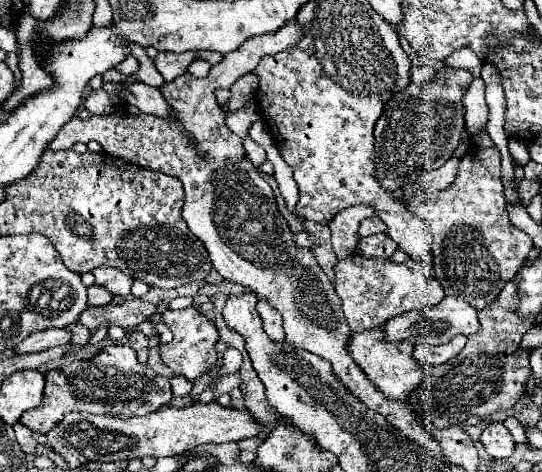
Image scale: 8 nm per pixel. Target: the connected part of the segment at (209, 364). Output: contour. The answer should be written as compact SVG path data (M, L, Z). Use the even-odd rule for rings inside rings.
M193 306L185 308L185 310L165 310L165 312L161 312L161 320L173 332L173 340L169 344L159 346L159 356L175 374L185 376L187 380L195 382L203 374L209 374L217 368L215 346L219 342L219 332L217 332L217 326L213 324L213 320L199 314L199 310L195 310Z

